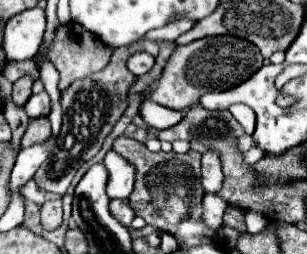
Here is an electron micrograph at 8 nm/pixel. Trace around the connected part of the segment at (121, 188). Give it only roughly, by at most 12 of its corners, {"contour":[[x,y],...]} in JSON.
{"contour":[[115,150],[103,164],[109,198],[129,198],[135,168]]}

